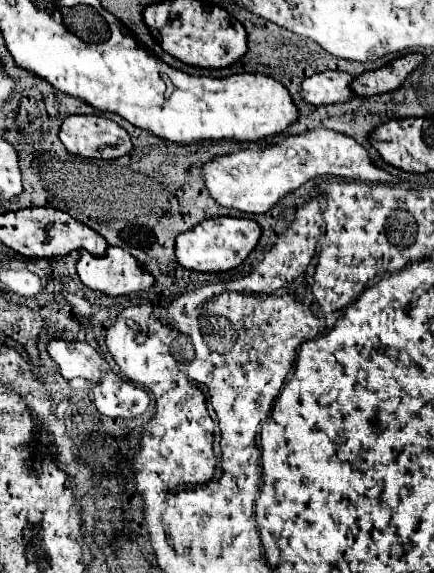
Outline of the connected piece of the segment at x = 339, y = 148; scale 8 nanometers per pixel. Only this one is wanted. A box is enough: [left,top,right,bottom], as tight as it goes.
[201,129,395,213]

